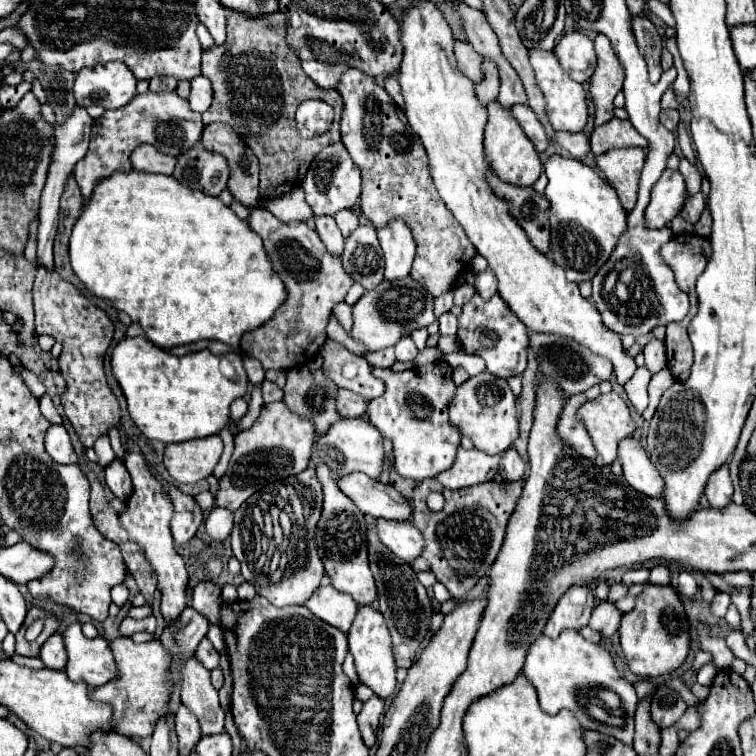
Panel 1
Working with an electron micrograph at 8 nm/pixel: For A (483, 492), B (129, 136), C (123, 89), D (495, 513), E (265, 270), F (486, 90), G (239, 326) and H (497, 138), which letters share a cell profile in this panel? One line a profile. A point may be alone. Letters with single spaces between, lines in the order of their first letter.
A D
B
C
E G
F
H

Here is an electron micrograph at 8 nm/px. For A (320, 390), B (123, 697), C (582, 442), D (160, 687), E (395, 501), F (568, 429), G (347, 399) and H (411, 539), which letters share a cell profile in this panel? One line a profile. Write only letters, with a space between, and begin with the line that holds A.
A
B D
C F
E
G
H

